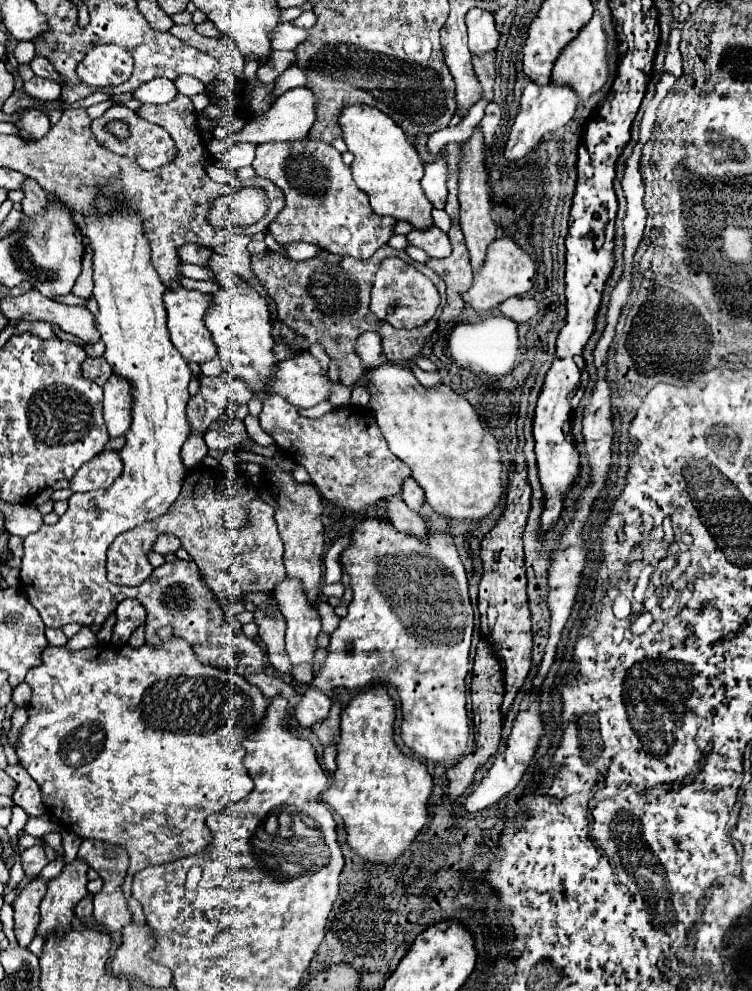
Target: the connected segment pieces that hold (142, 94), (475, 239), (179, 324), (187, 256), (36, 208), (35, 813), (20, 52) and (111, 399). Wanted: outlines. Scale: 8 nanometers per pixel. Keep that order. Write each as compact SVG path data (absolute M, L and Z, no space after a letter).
M161 77L151 79L149 83L143 83L143 85L133 93L133 97L139 99L141 103L155 103L155 105L169 103L175 95L177 95L177 91L175 91L173 81L161 79Z
M479 129L473 131L469 141L463 149L463 161L461 161L461 177L459 177L459 203L461 203L461 229L465 235L469 259L473 273L477 273L483 267L483 261L487 257L487 247L491 241L495 241L495 223L491 219L491 197L487 187L487 171L483 165L483 137Z
M177 289L177 291L165 291L163 295L165 309L167 309L167 327L171 333L171 343L177 347L177 351L183 355L187 363L207 363L217 357L215 343L211 341L211 333L207 333L205 327L205 313L211 305L211 295L201 293L201 291L187 291L187 289Z
M183 245L179 249L181 261L193 263L193 265L201 265L201 267L207 267L209 265L211 255L213 255L213 251L207 249L207 247L201 247L201 245Z
M27 179L23 183L23 193L25 193L25 199L21 201L23 213L25 215L39 215L39 213L43 213L43 207L47 207L49 197L47 197L47 193L41 189L41 185L35 179Z
M9 765L7 775L11 775L17 781L17 791L13 793L13 801L25 809L25 813L29 817L39 817L46 811L43 801L41 801L41 793L37 791L37 783L35 779L21 767L21 765Z
M29 41L17 43L17 47L15 47L15 57L17 57L19 63L29 63L29 61L35 57L35 47L33 47L33 43L29 43Z
M115 373L103 385L103 417L111 437L119 437L131 425L131 389L127 389L127 381L115 377Z

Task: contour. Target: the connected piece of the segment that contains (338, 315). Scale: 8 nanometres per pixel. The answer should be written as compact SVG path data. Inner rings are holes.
M385 245L369 259L341 257L341 255L331 255L331 253L323 251L313 259L293 261L293 259L285 259L273 251L265 251L265 253L257 253L251 257L251 267L253 267L255 277L263 285L263 289L275 301L277 317L285 325L295 329L299 335L307 337L307 341L303 343L301 349L309 349L313 343L325 345L327 355L339 359L339 363L341 363L339 381L343 385L353 385L367 375L367 367L363 367L363 363L359 361L359 357L355 353L357 335L363 335L367 329L379 333L381 343L383 343L383 359L397 363L397 365L409 365L409 363L413 363L413 359L417 359L423 353L425 343L431 339L433 331L437 329L437 319L441 315L441 309L447 303L445 281L427 265L411 262L415 269L419 269L423 275L427 275L439 289L439 293L441 293L439 311L435 313L435 317L429 323L425 323L423 327L411 329L411 331L399 331L399 329L393 329L389 323L379 321L369 311L369 293L371 293L371 287L375 281L375 273L377 273L381 261L387 257L399 257L409 263L409 255L405 251L395 250L389 245ZM323 259L331 259L331 261L323 261Z

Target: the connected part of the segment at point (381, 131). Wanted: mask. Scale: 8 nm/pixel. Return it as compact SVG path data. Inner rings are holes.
M365 105L345 107L341 111L339 125L343 129L347 149L355 155L351 163L355 185L367 193L371 209L379 215L389 215L397 221L407 221L415 229L433 227L433 205L421 189L423 163L419 159L419 153L407 141L403 129L379 109L371 109Z

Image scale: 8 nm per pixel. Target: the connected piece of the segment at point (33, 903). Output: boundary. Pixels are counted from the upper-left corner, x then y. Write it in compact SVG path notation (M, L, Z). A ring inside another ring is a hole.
M33 879L25 885L13 903L15 909L15 937L21 947L29 947L39 925L39 903L45 895L47 885L41 879Z

